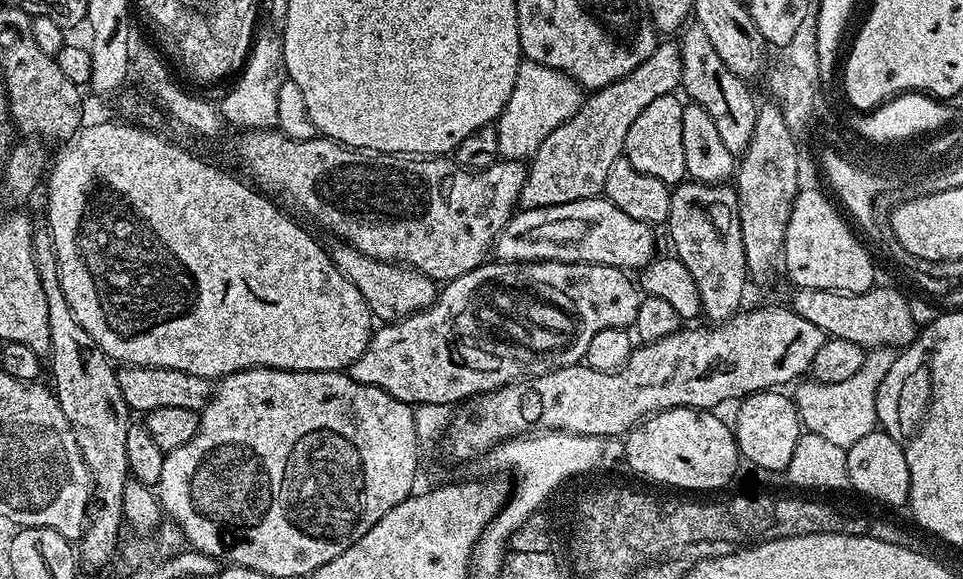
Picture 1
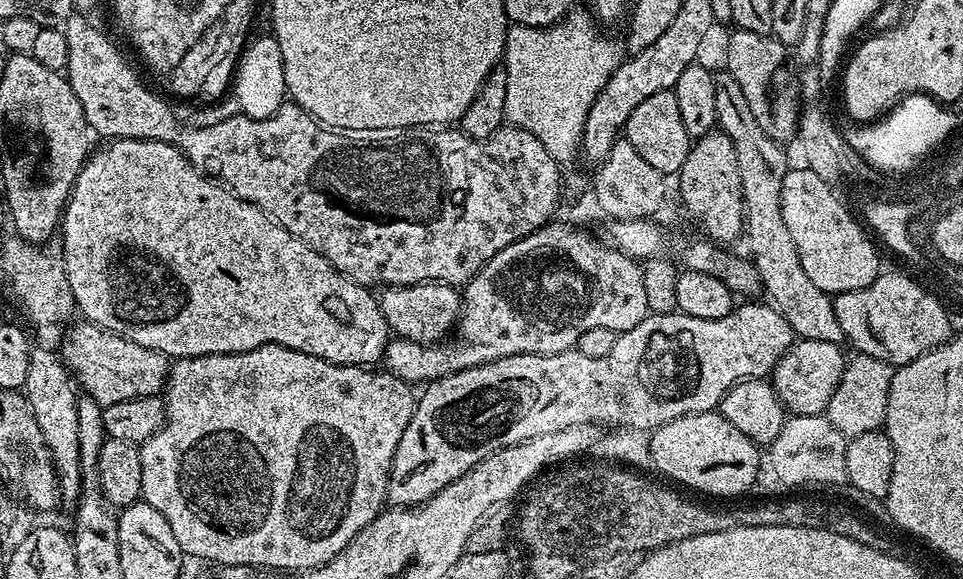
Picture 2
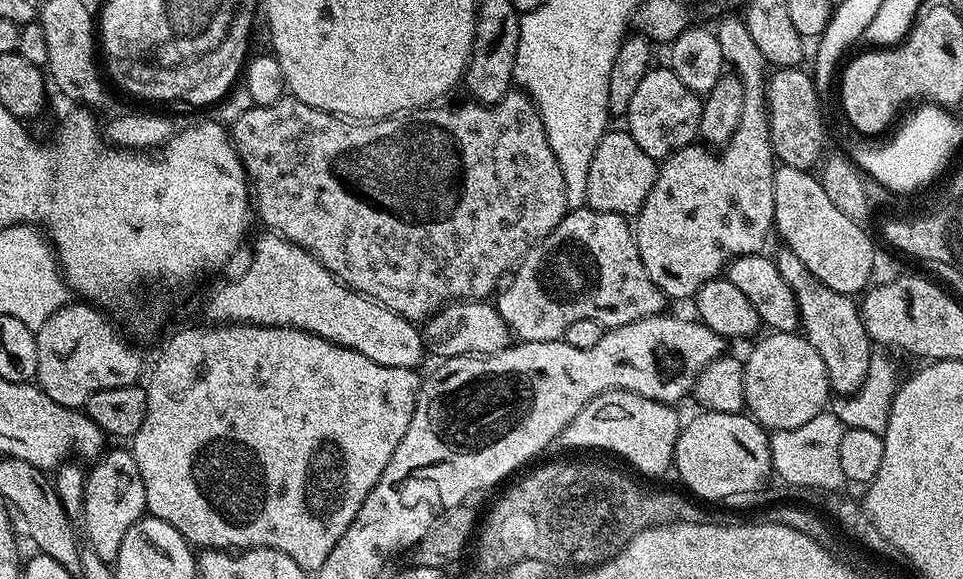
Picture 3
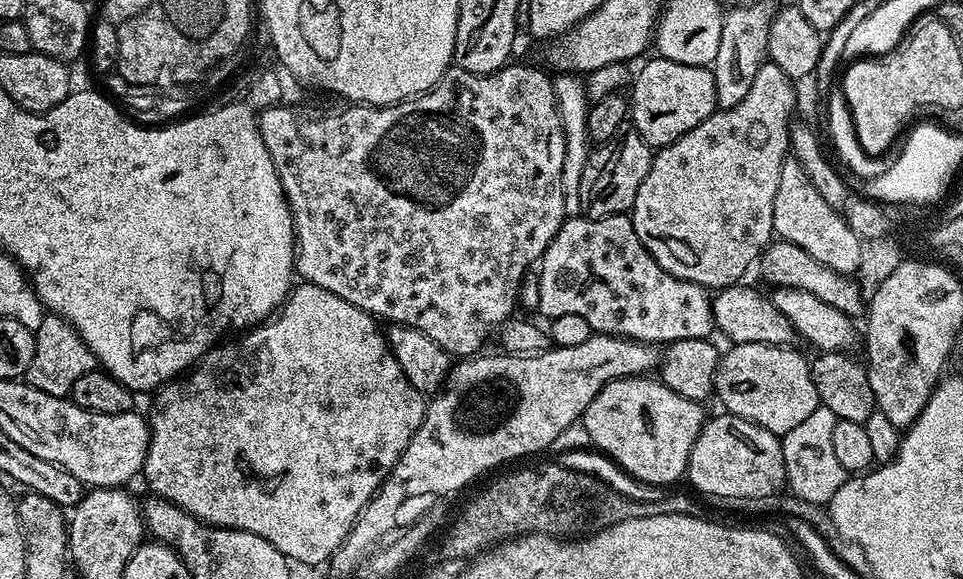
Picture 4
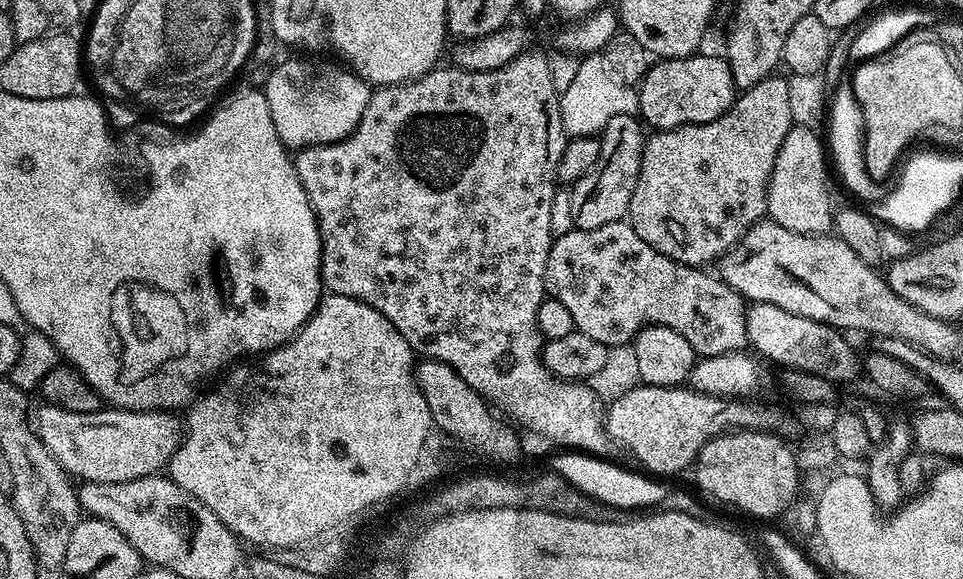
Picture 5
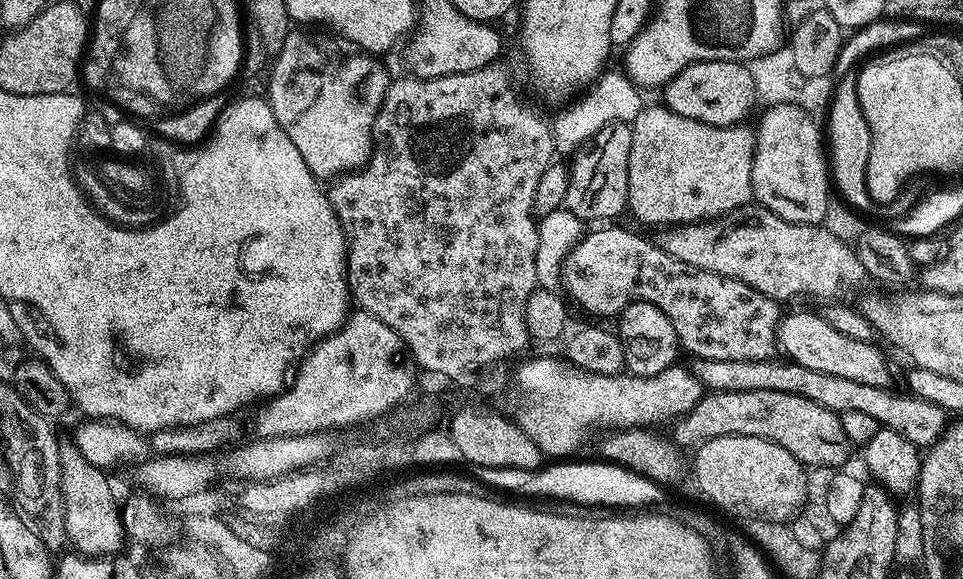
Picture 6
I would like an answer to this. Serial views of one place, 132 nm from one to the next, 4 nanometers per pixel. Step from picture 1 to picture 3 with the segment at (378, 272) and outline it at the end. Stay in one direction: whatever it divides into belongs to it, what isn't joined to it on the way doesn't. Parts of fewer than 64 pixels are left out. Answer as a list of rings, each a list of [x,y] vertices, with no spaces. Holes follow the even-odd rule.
[[[482,300],[449,302],[440,311],[428,317],[422,328],[427,351],[439,358],[450,356],[493,356],[506,350],[514,337],[495,303]]]

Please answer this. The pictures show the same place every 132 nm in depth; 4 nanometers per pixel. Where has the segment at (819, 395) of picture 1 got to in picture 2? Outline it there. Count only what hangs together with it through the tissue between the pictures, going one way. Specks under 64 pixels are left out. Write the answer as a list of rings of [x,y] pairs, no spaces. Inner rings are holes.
[[[853,355],[845,363],[844,373],[828,403],[826,413],[828,421],[846,438],[866,434],[884,428],[886,406],[890,394],[890,382],[894,371],[893,365],[882,358]]]

